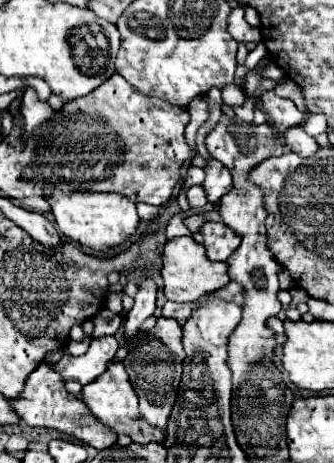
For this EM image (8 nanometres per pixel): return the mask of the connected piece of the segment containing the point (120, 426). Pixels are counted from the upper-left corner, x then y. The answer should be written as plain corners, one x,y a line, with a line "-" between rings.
112,361
106,369
104,375
100,375
94,383
88,383
82,387
82,401
88,405
88,409
94,413
94,417
98,421
102,421
104,425
108,425
110,429
114,429
116,433
124,433
128,435
134,443
138,445
146,445
146,443
164,443
164,429
160,427
152,427
148,425
138,411
138,395
132,389
130,381
128,381
128,373
124,369
122,363

